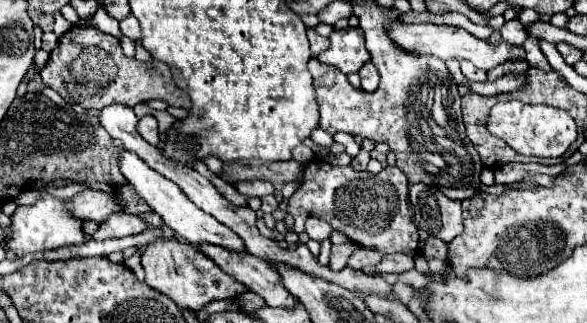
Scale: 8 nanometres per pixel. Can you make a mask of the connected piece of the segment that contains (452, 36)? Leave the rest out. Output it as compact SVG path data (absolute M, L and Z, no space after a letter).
M391 21L391 25L387 27L387 35L393 39L395 45L399 45L401 49L405 49L409 53L415 53L415 55L433 55L433 57L439 57L443 61L447 61L447 59L459 59L459 61L467 59L475 67L481 67L483 71L489 71L489 69L493 69L495 65L499 65L503 61L525 57L523 47L515 47L515 45L509 45L509 43L501 41L499 47L493 49L485 39L477 39L471 33L467 33L465 29L451 27L451 25L431 25L431 23L415 25L415 23Z

